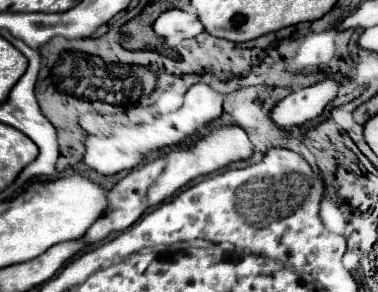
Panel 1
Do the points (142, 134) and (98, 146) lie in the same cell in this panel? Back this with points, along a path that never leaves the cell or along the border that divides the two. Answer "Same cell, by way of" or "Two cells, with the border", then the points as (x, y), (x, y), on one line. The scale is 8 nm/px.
Same cell, by way of (120, 143)

